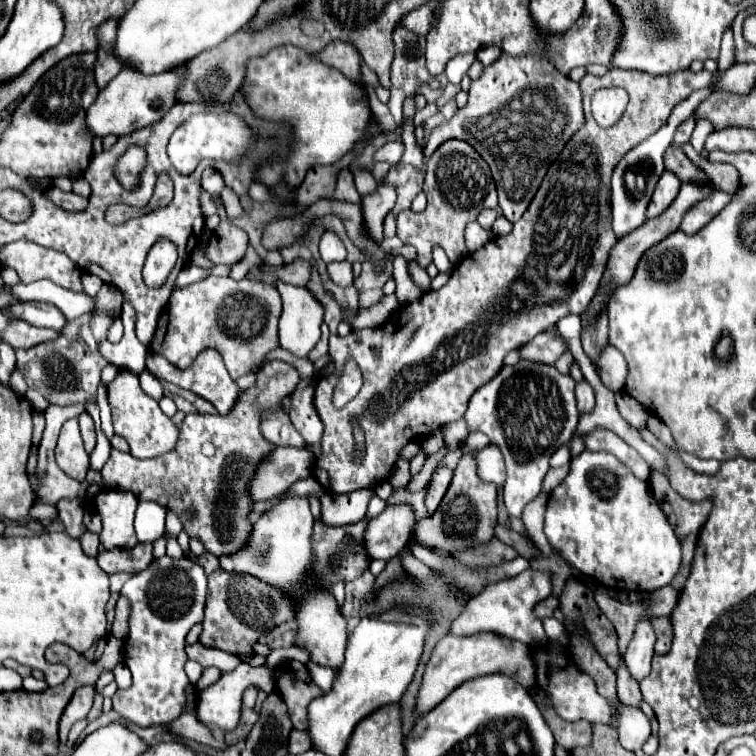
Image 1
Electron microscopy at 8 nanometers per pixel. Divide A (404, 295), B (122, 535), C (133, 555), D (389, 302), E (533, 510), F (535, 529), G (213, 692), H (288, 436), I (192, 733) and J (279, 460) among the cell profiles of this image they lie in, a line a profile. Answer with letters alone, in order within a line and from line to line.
A
B
C
D
E F
G
H
I
J

